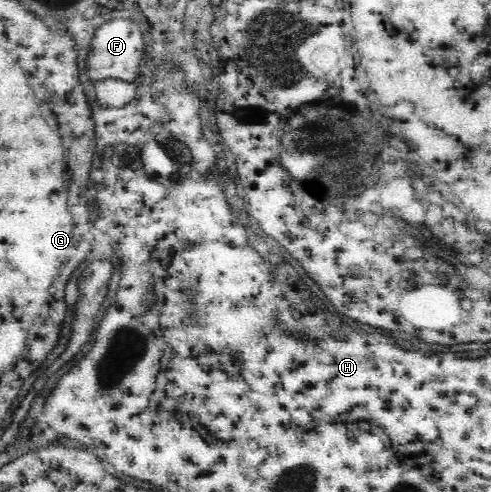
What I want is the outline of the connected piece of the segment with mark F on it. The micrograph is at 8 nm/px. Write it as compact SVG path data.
M114 19L106 21L94 35L92 49L88 55L88 65L86 71L90 79L88 83L93 83L103 79L122 79L130 83L136 83L136 73L140 67L140 59L144 55L144 35L138 29L138 25L130 19Z

